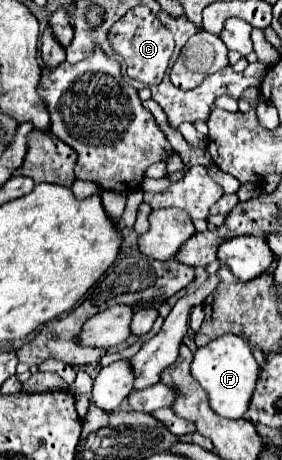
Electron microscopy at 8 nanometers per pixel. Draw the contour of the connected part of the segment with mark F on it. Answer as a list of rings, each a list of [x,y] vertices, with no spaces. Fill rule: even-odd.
[[[224,335],[210,341],[206,347],[196,349],[192,361],[192,375],[210,395],[210,407],[214,409],[214,413],[226,419],[240,419],[250,407],[254,387],[260,377],[260,367],[250,347],[238,335]]]

